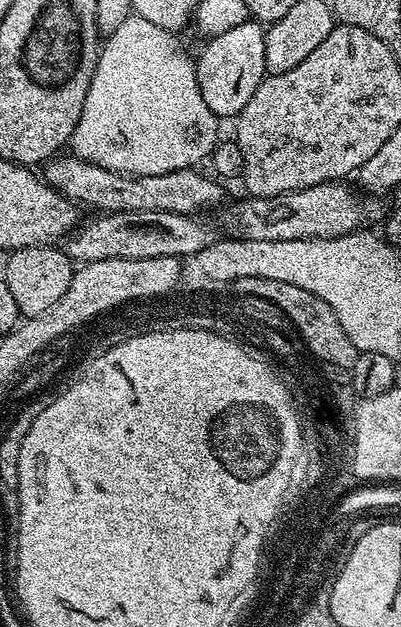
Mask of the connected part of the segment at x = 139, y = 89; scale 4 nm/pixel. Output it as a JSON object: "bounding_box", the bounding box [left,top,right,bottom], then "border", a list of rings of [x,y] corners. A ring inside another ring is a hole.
{"bounding_box":[69,16,221,177],"border":[[[132,16],[129,19],[125,19],[125,23],[121,23],[121,27],[117,27],[117,31],[106,34],[105,40],[102,42],[99,50],[99,62],[97,67],[93,71],[93,83],[89,83],[89,91],[85,95],[85,107],[81,107],[81,119],[77,119],[77,127],[73,131],[69,142],[69,149],[74,156],[79,157],[82,161],[88,161],[93,163],[97,167],[105,167],[109,171],[114,173],[123,173],[126,177],[131,177],[131,171],[141,171],[141,177],[145,175],[155,175],[155,171],[171,171],[171,167],[180,165],[182,169],[185,169],[185,163],[187,163],[187,169],[189,169],[189,161],[193,162],[196,167],[202,166],[204,162],[210,158],[212,151],[215,150],[215,146],[219,144],[221,140],[221,134],[219,134],[219,125],[221,125],[220,118],[215,116],[213,111],[209,111],[205,107],[205,99],[201,99],[201,87],[197,87],[197,75],[195,74],[195,62],[192,61],[190,65],[187,62],[192,58],[188,56],[186,52],[183,52],[178,43],[174,41],[172,34],[168,30],[157,27],[157,23],[149,23],[149,19],[141,19],[140,17]],[[175,127],[177,127],[177,141],[175,141],[175,135],[173,137],[173,147],[177,147],[177,155],[175,159],[171,161],[151,161],[151,157],[147,157],[145,153],[145,135],[151,135],[151,131],[159,131],[159,129],[169,129],[171,133],[175,133]]]}

